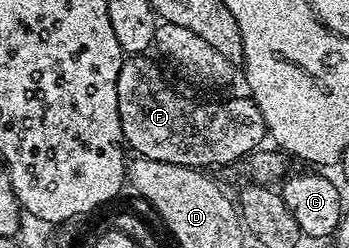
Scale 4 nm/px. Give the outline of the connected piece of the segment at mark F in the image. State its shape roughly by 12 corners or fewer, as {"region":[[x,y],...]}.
{"region":[[148,55],[118,77],[133,154],[243,159],[265,140],[251,96],[196,102]]}

